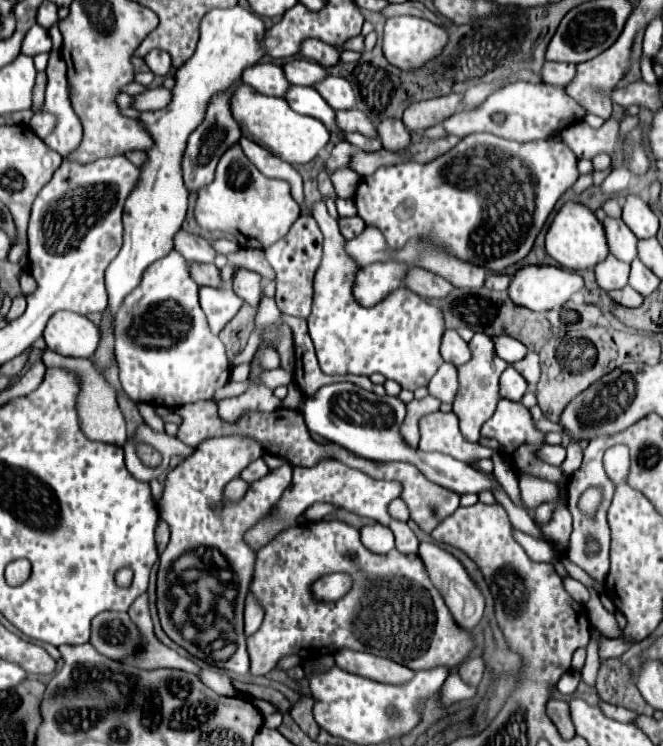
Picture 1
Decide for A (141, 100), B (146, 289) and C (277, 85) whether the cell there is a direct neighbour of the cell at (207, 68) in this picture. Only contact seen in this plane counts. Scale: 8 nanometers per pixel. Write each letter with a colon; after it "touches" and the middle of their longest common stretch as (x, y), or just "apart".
A: touches (161, 107)
B: touches (127, 296)
C: touches (247, 67)

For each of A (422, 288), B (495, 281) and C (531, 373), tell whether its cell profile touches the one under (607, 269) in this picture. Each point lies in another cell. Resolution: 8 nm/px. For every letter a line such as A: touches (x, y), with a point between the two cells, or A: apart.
A: apart
B: apart
C: apart

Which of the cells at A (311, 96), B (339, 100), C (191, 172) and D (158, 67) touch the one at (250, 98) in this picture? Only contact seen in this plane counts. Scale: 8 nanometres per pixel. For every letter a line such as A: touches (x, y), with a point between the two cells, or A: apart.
A: touches (307, 115)
B: apart
C: touches (232, 114)
D: apart

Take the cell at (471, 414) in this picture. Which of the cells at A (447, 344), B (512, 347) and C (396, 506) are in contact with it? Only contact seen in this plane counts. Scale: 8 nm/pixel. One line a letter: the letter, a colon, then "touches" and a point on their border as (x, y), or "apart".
A: touches (470, 356)
B: touches (496, 352)
C: apart

